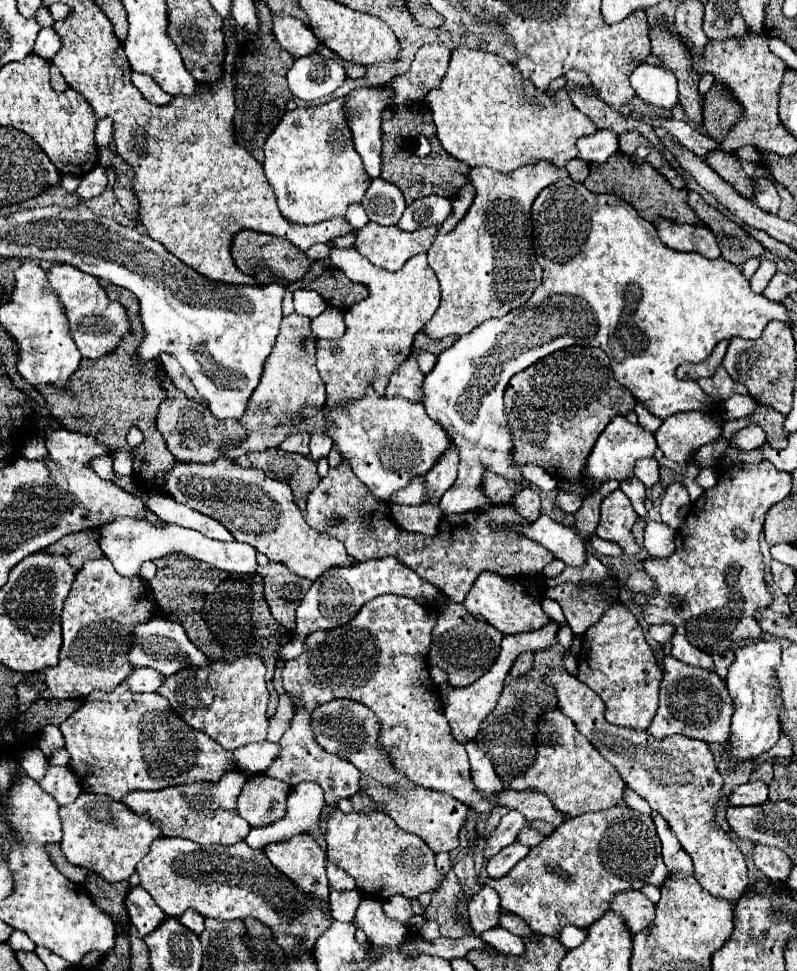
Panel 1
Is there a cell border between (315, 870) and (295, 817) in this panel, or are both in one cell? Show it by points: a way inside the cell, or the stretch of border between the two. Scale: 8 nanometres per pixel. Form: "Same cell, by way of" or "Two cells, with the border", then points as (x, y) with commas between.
Two cells, with the border (275, 842), (285, 841), (290, 839), (290, 837), (294, 837), (294, 835), (306, 832), (314, 835), (319, 845), (322, 845), (324, 851), (327, 851)

